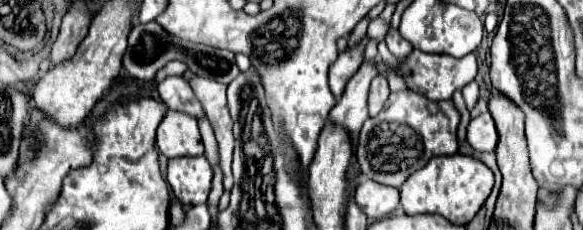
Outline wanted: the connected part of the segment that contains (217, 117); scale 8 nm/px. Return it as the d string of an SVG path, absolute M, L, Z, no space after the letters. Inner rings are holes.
M194 75L190 79L190 87L194 95L204 107L204 113L214 127L218 141L218 157L220 169L224 175L224 189L232 189L232 153L234 153L234 137L232 137L232 117L226 105L226 85L214 79Z

